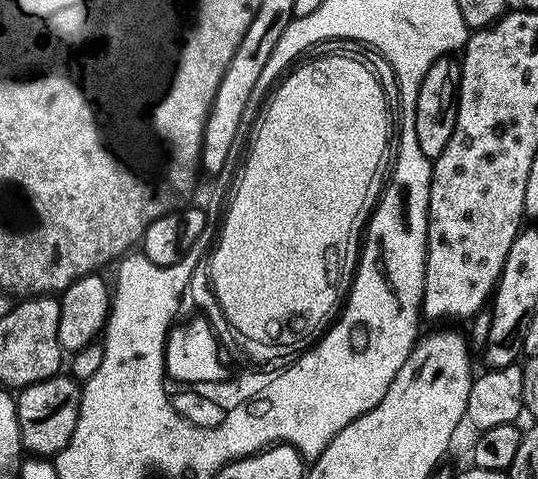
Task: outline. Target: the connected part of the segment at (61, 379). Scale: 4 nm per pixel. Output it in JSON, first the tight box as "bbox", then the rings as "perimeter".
{"bbox":[16,376,82,460],"perimeter":[[[58,376],[22,389],[16,395],[21,444],[30,455],[53,460],[71,445],[79,424],[82,393],[82,387],[72,377]]]}

